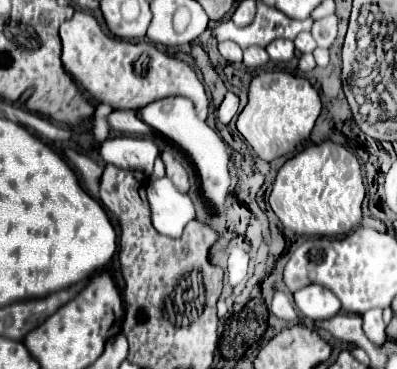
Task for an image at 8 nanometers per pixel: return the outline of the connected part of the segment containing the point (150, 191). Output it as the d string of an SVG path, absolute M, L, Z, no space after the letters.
M155 179L146 188L147 199L153 217L153 225L159 233L179 237L185 225L195 219L195 207L189 195L179 193L171 179Z

